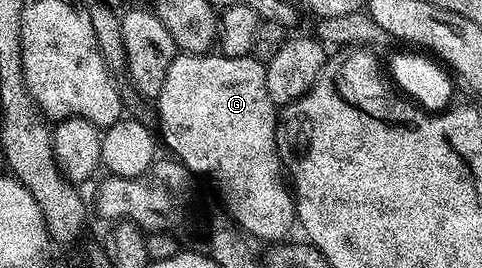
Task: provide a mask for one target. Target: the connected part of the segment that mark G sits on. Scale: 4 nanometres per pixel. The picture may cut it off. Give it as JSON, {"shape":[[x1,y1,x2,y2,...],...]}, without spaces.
{"shape":[[206,52,203,54,178,53,177,58,171,60,171,68,167,68,167,80,163,80,163,88,157,94,155,105,157,105,157,118,161,121,161,130,165,133,165,142,173,149,172,157,180,162,182,166,187,167,190,174,194,176,202,174,203,177,210,178,221,189,221,194,225,197,225,202,223,201,224,209,246,235,254,234,255,237,262,238,262,243,276,244,288,239,290,237,289,229,295,226,295,199,286,179,283,177,281,157,277,154,277,116,279,110,267,92,265,68,266,63,258,62,252,56,229,58,220,52]]}

